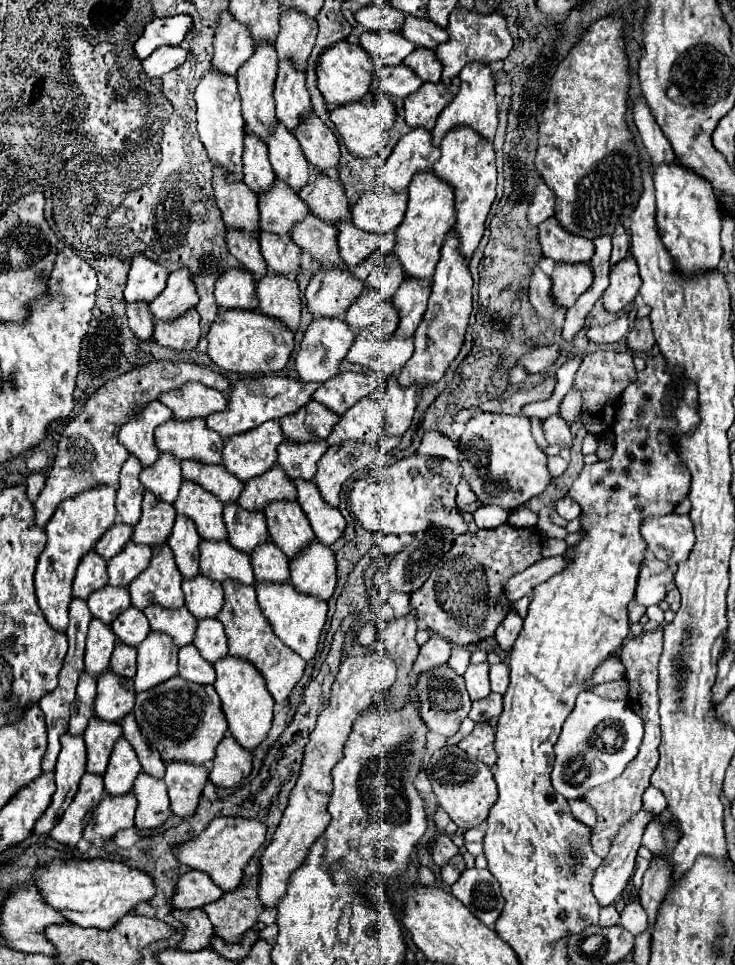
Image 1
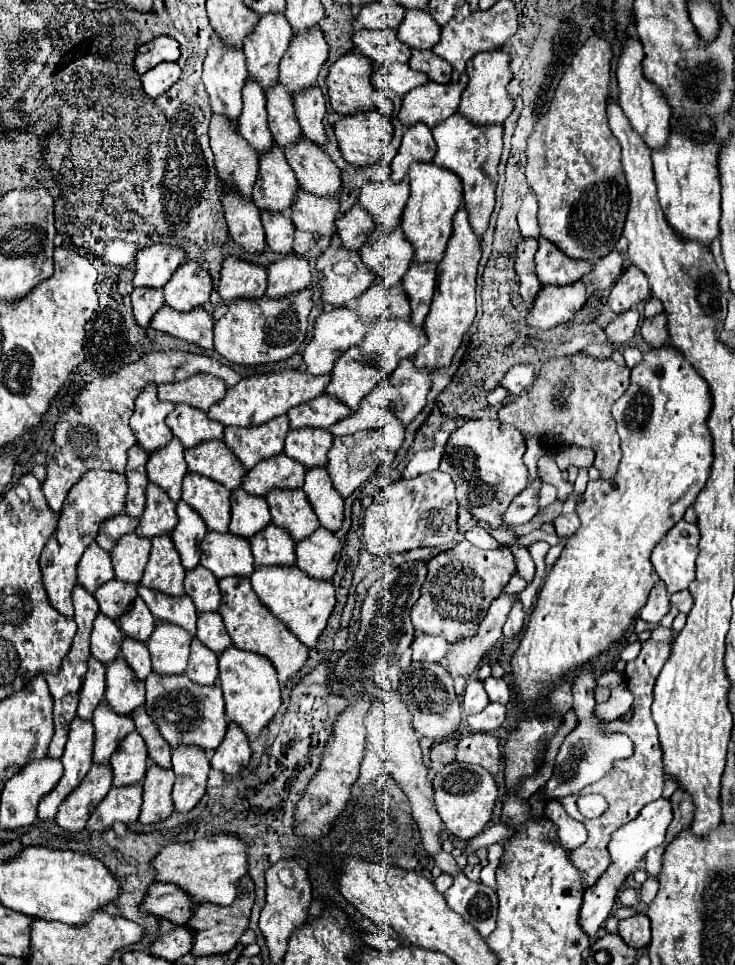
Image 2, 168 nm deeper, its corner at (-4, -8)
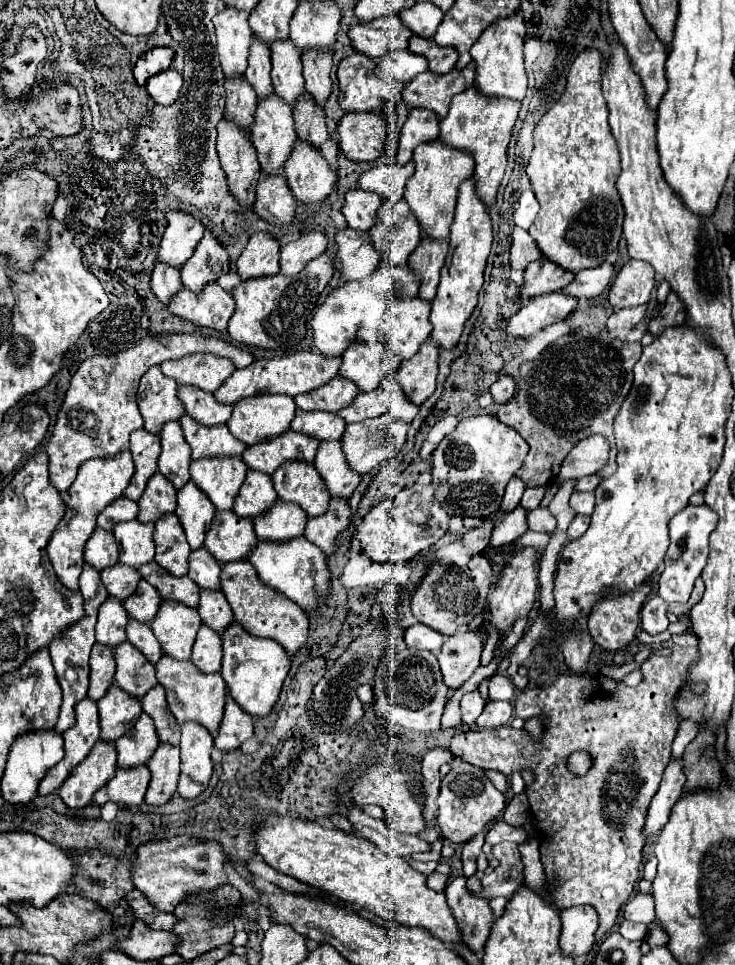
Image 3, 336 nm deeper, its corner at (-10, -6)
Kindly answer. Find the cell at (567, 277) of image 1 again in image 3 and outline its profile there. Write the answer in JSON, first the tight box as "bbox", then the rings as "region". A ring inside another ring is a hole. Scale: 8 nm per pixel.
{"bbox":[506,293,578,337],"region":[[[566,293],[538,295],[508,321],[506,329],[514,337],[530,337],[552,323],[564,321],[576,307],[578,299]]]}

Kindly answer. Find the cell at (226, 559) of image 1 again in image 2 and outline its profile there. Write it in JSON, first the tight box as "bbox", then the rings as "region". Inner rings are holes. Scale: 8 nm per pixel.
{"bbox":[200,533,254,579],"region":[[[206,533],[200,551],[200,565],[210,569],[218,579],[250,577],[254,571],[250,543],[232,537],[232,533]]]}

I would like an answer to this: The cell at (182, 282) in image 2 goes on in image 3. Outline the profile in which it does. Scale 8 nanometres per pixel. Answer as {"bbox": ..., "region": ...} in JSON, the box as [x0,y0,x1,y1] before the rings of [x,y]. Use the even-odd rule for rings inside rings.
{"bbox":[180,231,228,293],"region":[[[206,231],[192,259],[188,259],[186,267],[180,271],[182,287],[190,289],[192,293],[200,293],[208,283],[218,281],[228,269],[226,249],[210,235],[210,231]]]}

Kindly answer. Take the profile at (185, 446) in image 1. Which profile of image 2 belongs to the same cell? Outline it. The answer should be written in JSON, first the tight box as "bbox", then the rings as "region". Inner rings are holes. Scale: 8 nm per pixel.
{"bbox":[166,405,224,449],"region":[[[176,405],[166,423],[172,429],[172,435],[178,437],[186,449],[196,447],[202,441],[224,439],[224,425],[208,419],[202,409],[192,405]]]}

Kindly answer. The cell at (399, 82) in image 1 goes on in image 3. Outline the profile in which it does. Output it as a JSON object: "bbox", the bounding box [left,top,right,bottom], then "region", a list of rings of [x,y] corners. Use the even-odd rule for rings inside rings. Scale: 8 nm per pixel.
{"bbox":[378,49,428,85],"region":[[[408,49],[392,51],[390,55],[384,55],[378,67],[380,67],[382,75],[392,77],[402,85],[408,85],[416,75],[428,71],[426,59],[422,59],[422,55],[412,55]]]}

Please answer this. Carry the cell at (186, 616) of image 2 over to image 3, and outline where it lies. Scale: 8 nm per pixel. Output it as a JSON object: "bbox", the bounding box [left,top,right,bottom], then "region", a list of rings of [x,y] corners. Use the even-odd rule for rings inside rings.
{"bbox":[138,561,200,609],"region":[[[154,561],[148,565],[142,565],[138,571],[142,579],[146,579],[150,585],[156,587],[162,601],[176,601],[186,607],[198,609],[200,591],[190,577],[182,577],[182,579],[172,577],[166,571],[162,571],[162,567],[158,567]]]}

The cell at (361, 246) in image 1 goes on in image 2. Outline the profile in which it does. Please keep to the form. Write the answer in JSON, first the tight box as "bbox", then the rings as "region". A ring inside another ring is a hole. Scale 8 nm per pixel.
{"bbox":[336,203,376,251],"region":[[[356,203],[354,207],[350,207],[338,221],[336,221],[336,231],[338,237],[342,239],[342,245],[346,249],[354,249],[358,251],[368,235],[374,231],[376,223],[372,221],[372,215],[366,213],[366,209],[360,209],[360,205]]]}

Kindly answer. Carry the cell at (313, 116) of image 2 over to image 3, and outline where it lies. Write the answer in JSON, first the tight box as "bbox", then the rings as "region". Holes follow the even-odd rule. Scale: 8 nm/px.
{"bbox":[302,55,332,107],"region":[[[306,55],[302,63],[304,63],[302,75],[306,81],[306,93],[316,105],[324,107],[332,93],[332,79],[330,79],[332,55]]]}

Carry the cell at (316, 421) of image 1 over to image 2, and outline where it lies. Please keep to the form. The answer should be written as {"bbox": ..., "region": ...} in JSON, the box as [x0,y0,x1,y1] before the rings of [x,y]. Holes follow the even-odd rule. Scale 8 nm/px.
{"bbox":[288,393,350,429],"region":[[[326,393],[288,411],[292,429],[300,429],[300,427],[328,429],[332,423],[336,423],[348,415],[350,415],[350,409],[342,401],[336,401],[336,397],[328,397]]]}

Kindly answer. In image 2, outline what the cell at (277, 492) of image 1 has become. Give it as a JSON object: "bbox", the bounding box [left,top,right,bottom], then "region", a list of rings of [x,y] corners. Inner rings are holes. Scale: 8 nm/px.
{"bbox":[242,457,306,495],"region":[[[270,457],[270,461],[260,461],[260,465],[252,467],[244,475],[242,489],[252,495],[266,495],[270,489],[298,489],[304,485],[306,469],[300,461],[292,461],[290,457]]]}

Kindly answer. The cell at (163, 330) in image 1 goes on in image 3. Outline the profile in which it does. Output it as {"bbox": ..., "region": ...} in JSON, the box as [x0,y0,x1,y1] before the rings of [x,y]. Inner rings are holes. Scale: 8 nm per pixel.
{"bbox":[168,283,234,333],"region":[[[210,283],[210,287],[204,287],[198,295],[180,289],[174,299],[170,299],[168,311],[198,327],[224,333],[226,323],[234,313],[234,299],[218,283]]]}

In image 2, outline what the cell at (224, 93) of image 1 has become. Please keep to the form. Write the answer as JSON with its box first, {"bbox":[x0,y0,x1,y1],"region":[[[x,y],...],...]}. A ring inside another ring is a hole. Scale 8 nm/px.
{"bbox":[202,37,248,121],"region":[[[214,37],[204,59],[204,75],[202,75],[214,113],[228,115],[232,121],[238,119],[242,111],[242,87],[246,77],[248,77],[248,69],[246,69],[246,57],[242,49],[228,49],[228,45],[220,41],[220,37]]]}

